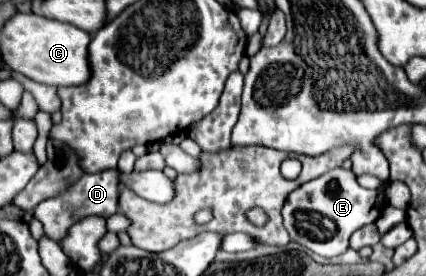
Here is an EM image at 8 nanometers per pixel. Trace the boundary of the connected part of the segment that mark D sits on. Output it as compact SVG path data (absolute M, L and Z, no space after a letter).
M110 168L104 172L96 172L96 174L86 174L82 180L78 180L70 190L66 190L60 196L48 198L44 202L40 202L34 208L34 216L44 224L44 232L52 238L52 240L62 240L66 236L66 230L80 218L84 216L112 216L118 212L118 198L120 198L120 170L118 168Z

